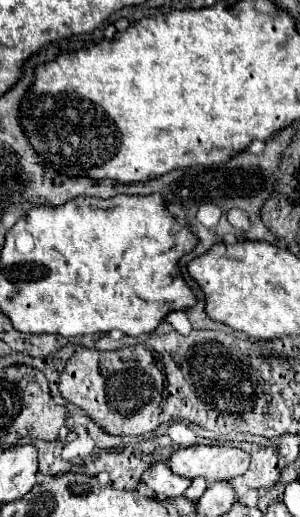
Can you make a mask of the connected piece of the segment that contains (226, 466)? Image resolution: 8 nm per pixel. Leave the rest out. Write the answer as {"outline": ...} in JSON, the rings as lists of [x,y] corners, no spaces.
{"outline":[[[190,446],[180,448],[170,458],[174,474],[184,478],[202,476],[208,482],[232,480],[248,470],[250,456],[240,448],[230,446]]]}

